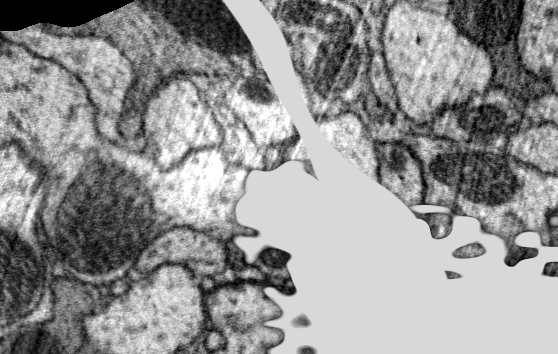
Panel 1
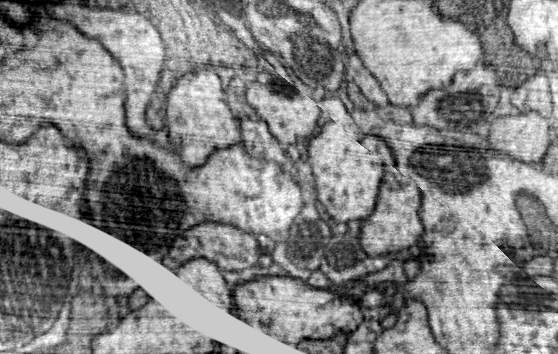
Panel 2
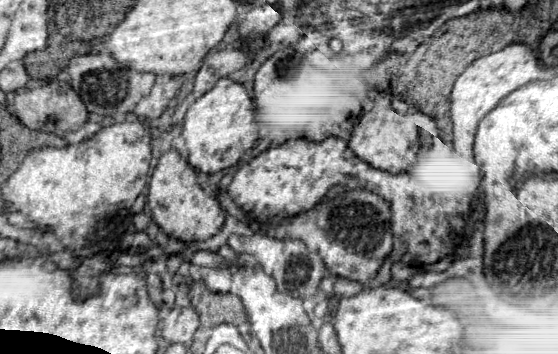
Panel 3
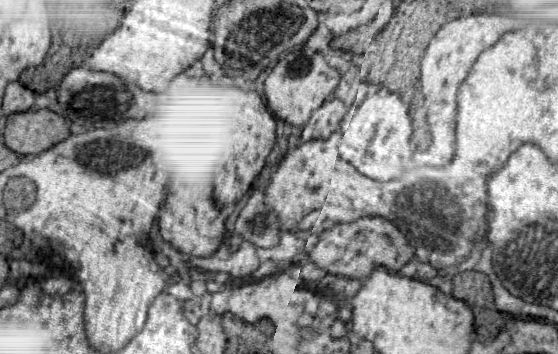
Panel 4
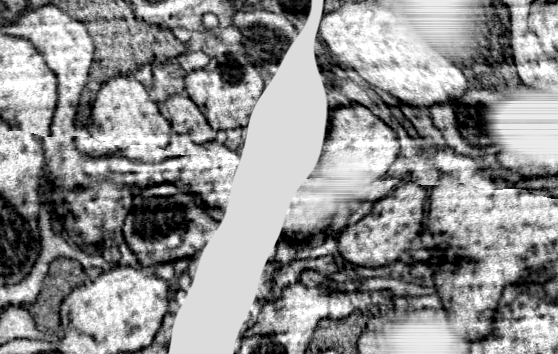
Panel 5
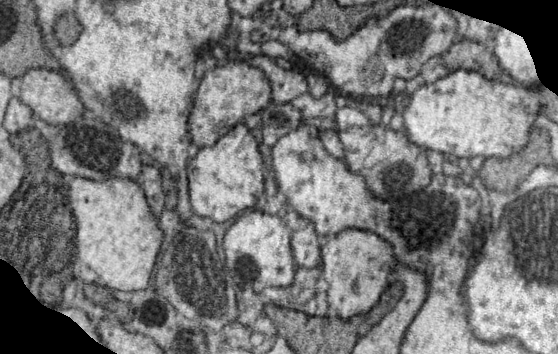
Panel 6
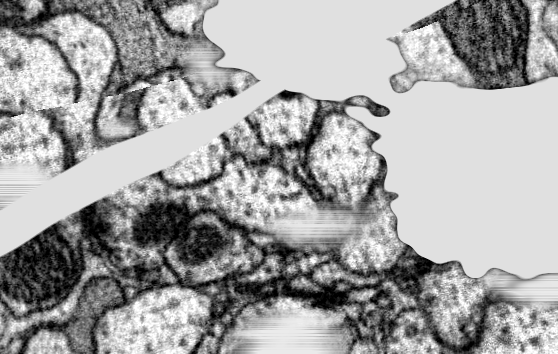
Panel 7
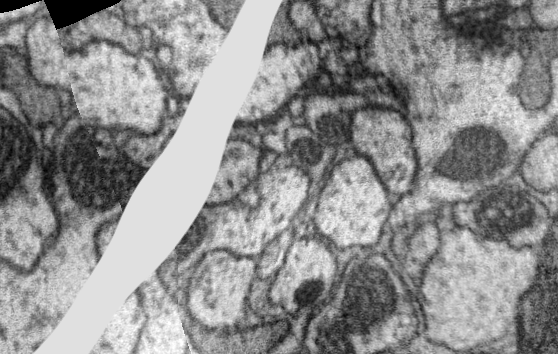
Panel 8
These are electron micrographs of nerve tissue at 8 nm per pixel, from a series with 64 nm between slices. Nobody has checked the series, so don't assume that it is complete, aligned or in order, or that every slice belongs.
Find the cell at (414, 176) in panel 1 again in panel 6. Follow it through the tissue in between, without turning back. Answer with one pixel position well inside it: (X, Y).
(227, 92)

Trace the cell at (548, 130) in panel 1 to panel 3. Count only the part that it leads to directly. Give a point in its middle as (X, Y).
(55, 109)

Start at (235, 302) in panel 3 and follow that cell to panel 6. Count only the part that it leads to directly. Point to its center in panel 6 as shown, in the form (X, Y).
(325, 13)

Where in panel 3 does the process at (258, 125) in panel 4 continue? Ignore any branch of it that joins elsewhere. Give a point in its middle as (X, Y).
(217, 128)

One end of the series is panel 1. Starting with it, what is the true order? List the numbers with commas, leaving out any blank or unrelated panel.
1, 2, 8, 4, 6, 7, 5, 3

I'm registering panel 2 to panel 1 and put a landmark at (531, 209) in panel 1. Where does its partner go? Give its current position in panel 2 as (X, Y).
(505, 205)

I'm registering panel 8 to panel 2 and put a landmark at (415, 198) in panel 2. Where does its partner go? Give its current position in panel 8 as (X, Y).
(416, 156)

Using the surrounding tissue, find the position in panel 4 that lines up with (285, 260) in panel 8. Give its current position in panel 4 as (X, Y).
(309, 111)

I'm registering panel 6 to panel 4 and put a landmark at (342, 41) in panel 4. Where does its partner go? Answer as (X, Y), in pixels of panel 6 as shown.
(271, 311)

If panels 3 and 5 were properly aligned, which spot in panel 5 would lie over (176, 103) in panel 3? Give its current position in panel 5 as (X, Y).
(408, 131)

